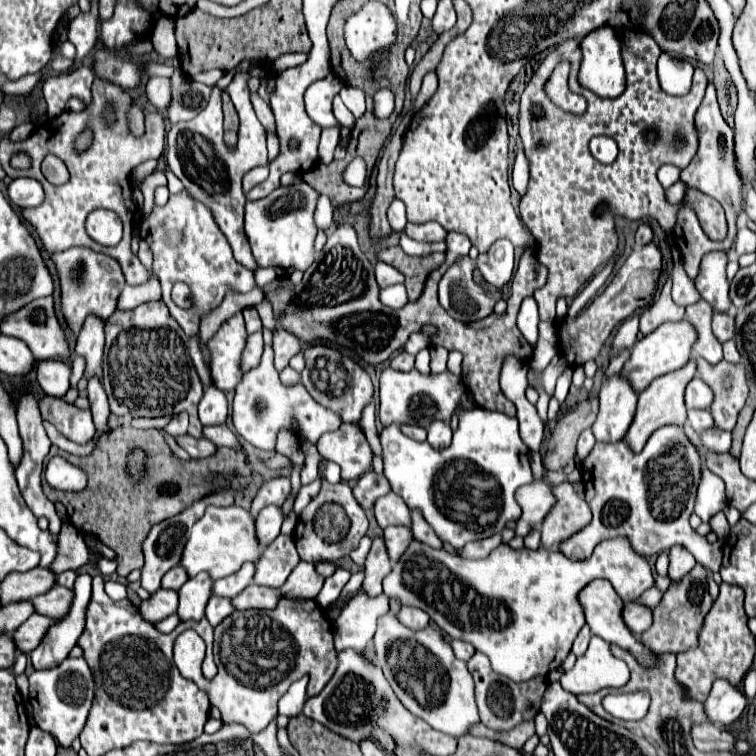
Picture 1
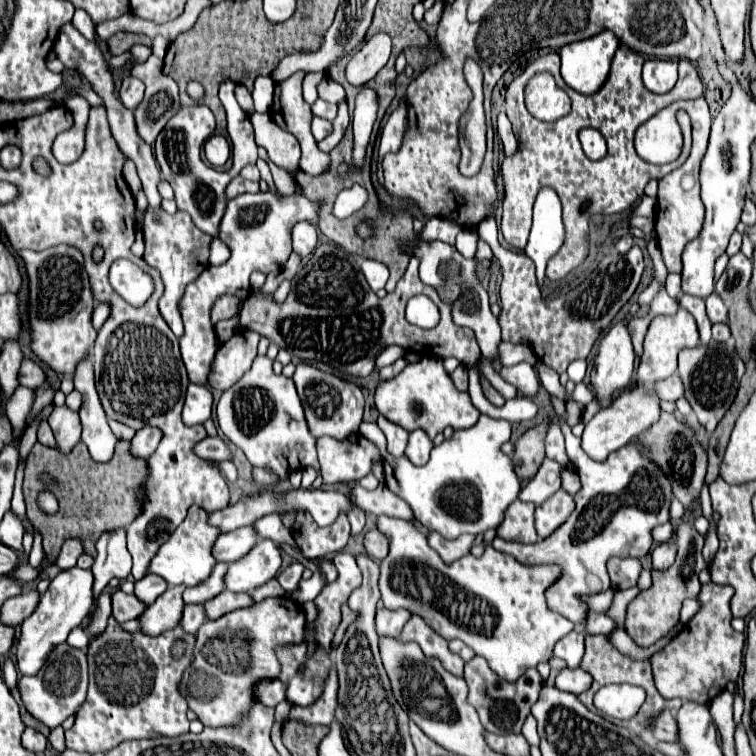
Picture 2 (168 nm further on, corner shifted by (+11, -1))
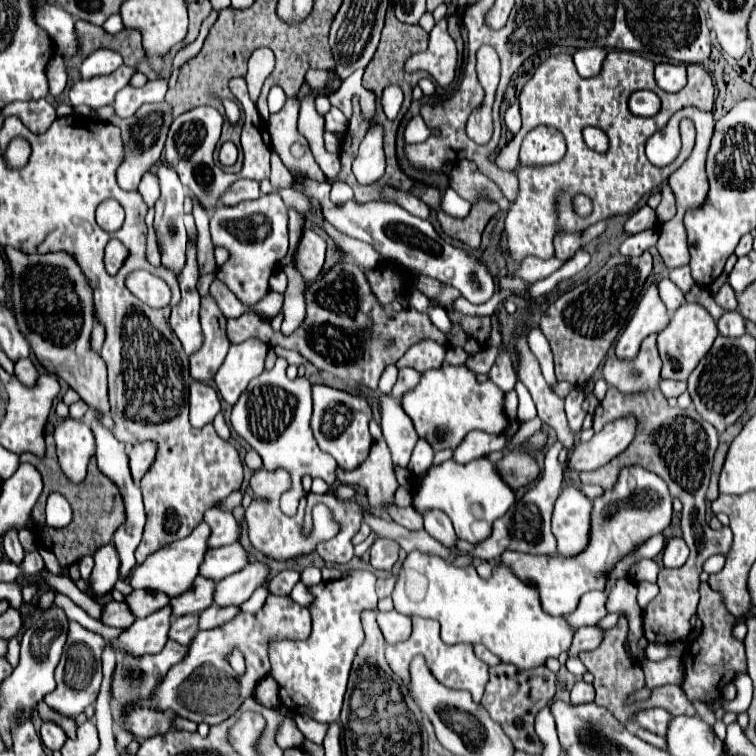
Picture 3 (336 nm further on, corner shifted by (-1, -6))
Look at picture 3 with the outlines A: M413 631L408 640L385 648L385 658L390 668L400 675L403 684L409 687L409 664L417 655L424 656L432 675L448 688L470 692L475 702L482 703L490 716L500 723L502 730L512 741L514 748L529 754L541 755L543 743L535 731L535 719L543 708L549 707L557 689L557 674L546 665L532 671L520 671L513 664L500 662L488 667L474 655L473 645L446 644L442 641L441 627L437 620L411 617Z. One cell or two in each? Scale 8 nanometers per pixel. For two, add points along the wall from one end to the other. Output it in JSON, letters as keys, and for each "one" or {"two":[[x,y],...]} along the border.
{"A":{"two":[[489,667],[488,679],[481,695],[481,702]]}}

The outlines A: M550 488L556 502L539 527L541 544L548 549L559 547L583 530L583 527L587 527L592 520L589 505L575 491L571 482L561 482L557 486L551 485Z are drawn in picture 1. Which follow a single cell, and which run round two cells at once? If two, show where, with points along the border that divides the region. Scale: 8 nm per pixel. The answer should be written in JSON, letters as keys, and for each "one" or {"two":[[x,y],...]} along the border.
{"A":"one"}

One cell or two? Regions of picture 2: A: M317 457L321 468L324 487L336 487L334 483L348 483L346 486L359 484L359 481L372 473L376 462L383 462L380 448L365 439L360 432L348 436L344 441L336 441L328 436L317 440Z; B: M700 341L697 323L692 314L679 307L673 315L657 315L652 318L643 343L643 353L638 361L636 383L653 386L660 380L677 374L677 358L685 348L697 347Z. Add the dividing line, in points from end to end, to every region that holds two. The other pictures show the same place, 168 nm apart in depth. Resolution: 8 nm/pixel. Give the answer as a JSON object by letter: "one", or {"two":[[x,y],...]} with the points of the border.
{"A":"one","B":"one"}

